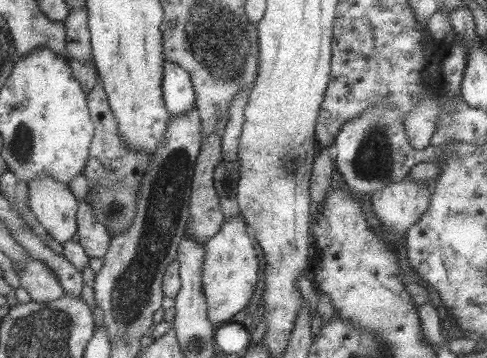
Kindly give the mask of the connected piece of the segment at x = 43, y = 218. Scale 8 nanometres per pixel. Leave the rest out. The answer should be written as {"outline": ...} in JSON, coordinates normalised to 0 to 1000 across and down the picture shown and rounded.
{"outline":[[[107,492],[62,503],[55,517],[55,550],[64,601],[94,642],[94,654],[107,659],[111,679],[127,684],[158,651],[158,561],[136,514],[111,503]]]}

